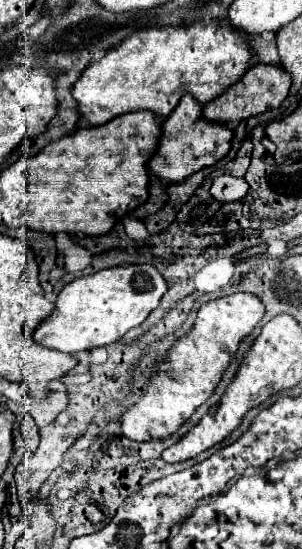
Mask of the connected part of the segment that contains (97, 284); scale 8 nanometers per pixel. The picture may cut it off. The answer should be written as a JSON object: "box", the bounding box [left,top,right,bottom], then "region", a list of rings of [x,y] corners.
{"box":[34,264,166,354],"region":[[[150,264],[118,266],[76,278],[62,288],[56,298],[56,308],[52,316],[48,316],[36,328],[34,340],[40,346],[68,354],[94,350],[118,342],[130,328],[140,326],[148,318],[148,314],[158,308],[166,292],[166,280]]]}

